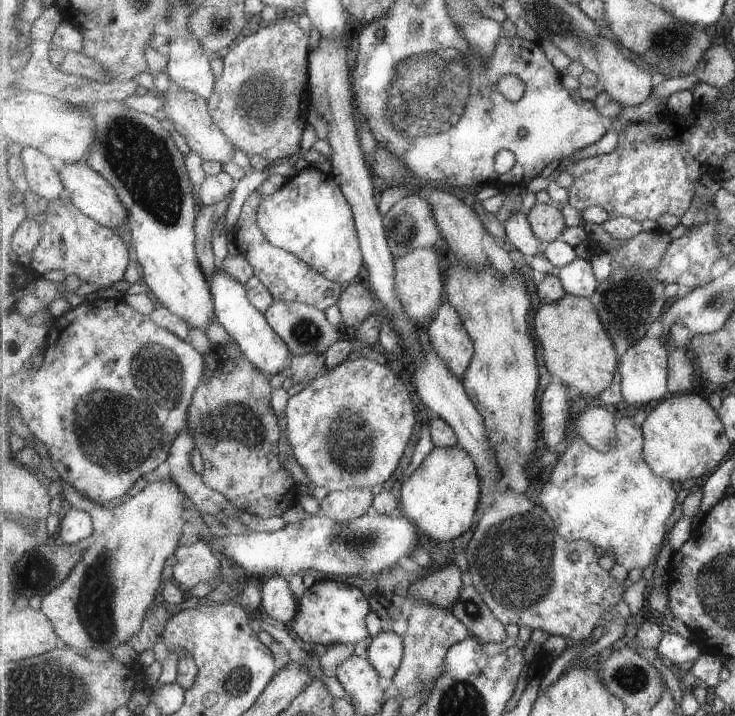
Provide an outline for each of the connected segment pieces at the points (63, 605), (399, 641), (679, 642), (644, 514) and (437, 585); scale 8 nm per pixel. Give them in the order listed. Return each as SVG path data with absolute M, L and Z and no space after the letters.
M168 476L149 483L131 498L122 499L119 504L105 507L75 490L69 483L61 482L66 494L67 506L75 506L87 511L94 520L93 544L84 551L83 558L75 565L70 577L54 588L49 594L36 601L36 605L54 623L54 629L64 644L87 654L89 648L111 652L119 644L126 642L143 626L151 604L160 599L163 584L163 568L169 556L179 547L179 540L188 525L183 518L186 494L175 479Z
M393 631L377 633L366 650L369 662L383 678L395 678L404 657L404 637Z
M664 633L657 651L666 663L675 667L688 667L704 653L695 641L677 633Z
M618 410L618 420L616 422L616 435L617 441L616 445L608 450L606 453L603 451L595 450L594 447L590 445L586 440L578 436L577 434L572 434L568 442L559 449L559 459L557 464L553 467L551 475L547 481L542 486L536 501L554 518L556 529L558 533L566 538L569 542L583 539L586 541L591 541L596 547L601 547L605 550L605 554L615 557L615 560L619 565L623 566L627 571L633 570L633 568L640 568L641 570L647 568L647 566L655 563L655 559L659 556L661 552L661 547L664 544L665 535L668 533L667 520L669 516L673 514L675 510L675 504L677 504L677 492L679 487L673 484L667 479L661 478L656 474L654 470L645 462L644 459L644 432L642 427L637 427L633 424L632 417L625 416L623 411Z
M451 562L447 568L416 579L409 588L409 598L451 611L463 588L463 579L461 570Z

